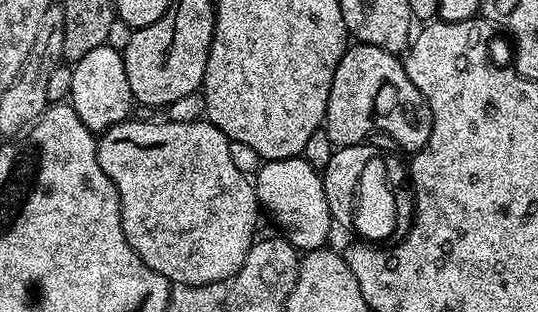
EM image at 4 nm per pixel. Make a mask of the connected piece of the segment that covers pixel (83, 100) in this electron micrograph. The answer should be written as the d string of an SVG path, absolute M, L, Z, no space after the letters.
M103 45L89 50L85 57L74 61L71 68L70 94L71 103L81 122L93 134L101 134L114 125L130 117L134 100L129 90L129 80L125 73L122 53L113 47Z

